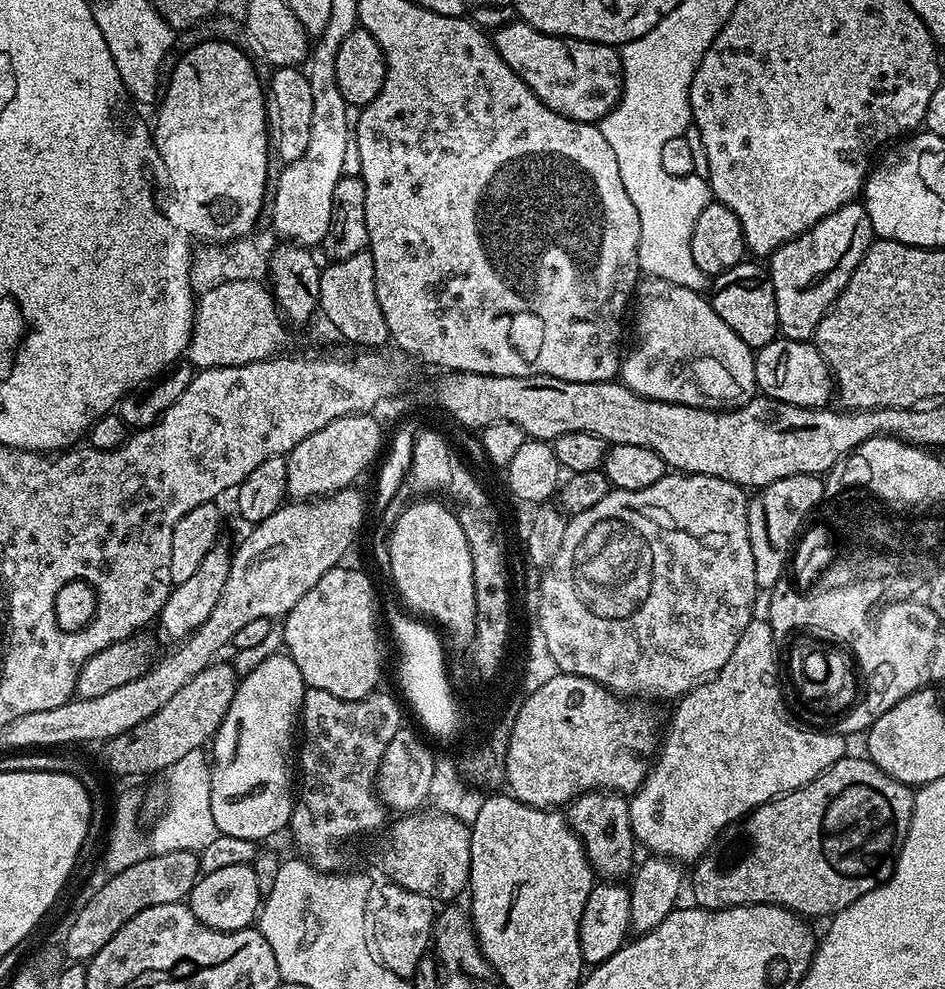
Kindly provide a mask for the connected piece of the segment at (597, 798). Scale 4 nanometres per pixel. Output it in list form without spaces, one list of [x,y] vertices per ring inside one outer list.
[[[607,790],[583,792],[567,805],[566,815],[597,877],[608,882],[620,882],[633,871],[632,851],[638,848],[638,841],[630,826],[628,800],[621,793]]]

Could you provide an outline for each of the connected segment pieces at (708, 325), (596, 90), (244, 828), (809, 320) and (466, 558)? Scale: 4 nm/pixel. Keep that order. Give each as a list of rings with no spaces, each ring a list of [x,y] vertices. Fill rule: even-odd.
[[[644,278],[637,283],[634,293],[634,308],[636,304],[636,341],[632,344],[632,349],[623,353],[620,361],[619,379],[634,394],[644,396],[647,400],[657,400],[658,402],[674,402],[682,406],[694,406],[695,408],[711,408],[713,410],[731,410],[740,408],[743,404],[750,403],[757,395],[756,379],[754,378],[754,362],[756,357],[754,350],[746,342],[742,342],[742,338],[738,338],[738,334],[734,334],[734,330],[730,330],[730,326],[726,326],[726,322],[722,322],[722,318],[718,318],[718,314],[714,314],[711,303],[701,293],[690,290],[686,286],[674,286],[674,282],[666,282],[662,278]]]
[[[519,18],[495,29],[494,43],[502,62],[506,62],[552,112],[583,124],[596,124],[620,101],[620,53],[613,45],[551,36]]]
[[[277,654],[266,658],[259,663],[254,670],[250,670],[236,685],[234,702],[230,702],[230,710],[226,710],[226,718],[218,726],[215,736],[210,741],[210,767],[212,777],[210,778],[210,810],[214,813],[214,826],[217,833],[230,838],[246,838],[263,842],[271,838],[275,832],[285,831],[288,828],[288,819],[292,816],[292,806],[294,803],[294,740],[292,744],[292,731],[297,731],[298,717],[304,707],[304,693],[306,685],[298,666],[292,661],[292,657],[287,654]]]
[[[853,202],[826,214],[810,231],[772,253],[770,275],[780,323],[778,332],[783,339],[811,341],[815,337],[818,322],[822,322],[846,282],[850,282],[850,274],[862,262],[873,239],[870,214],[863,203]]]
[[[420,498],[405,507],[404,513],[390,531],[386,559],[392,567],[392,580],[396,583],[394,588],[399,593],[399,599],[413,613],[427,618],[437,629],[445,633],[448,631],[458,643],[467,645],[475,634],[474,568],[471,566],[466,534],[463,533],[457,513],[439,499]]]

